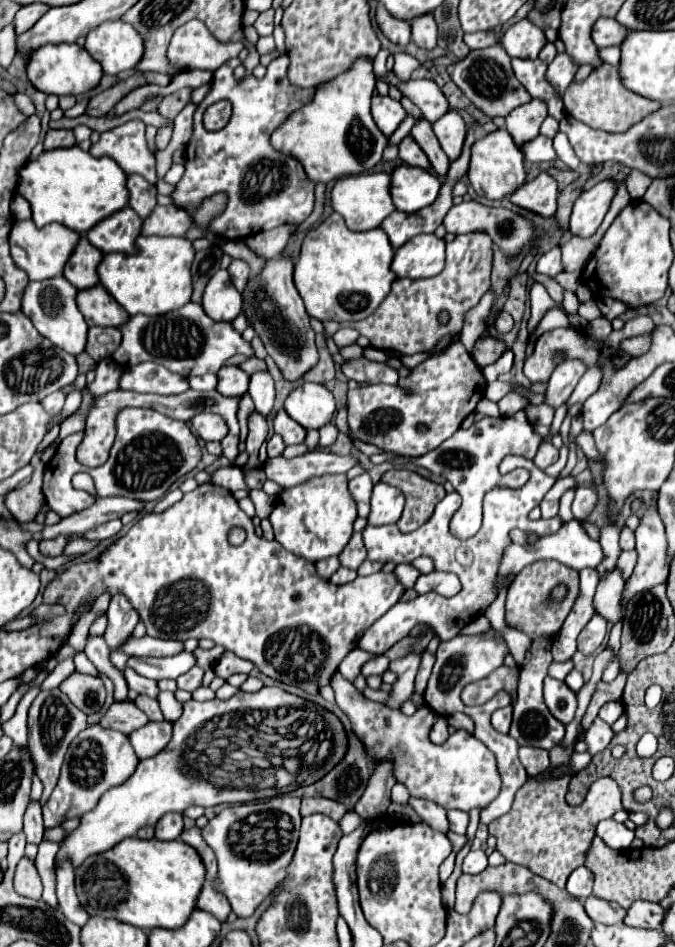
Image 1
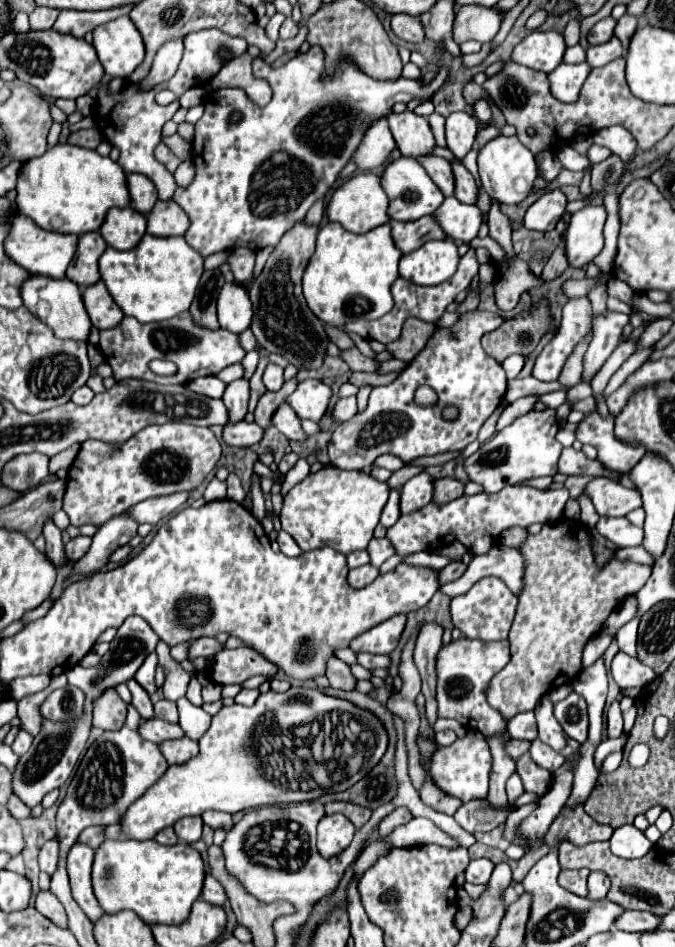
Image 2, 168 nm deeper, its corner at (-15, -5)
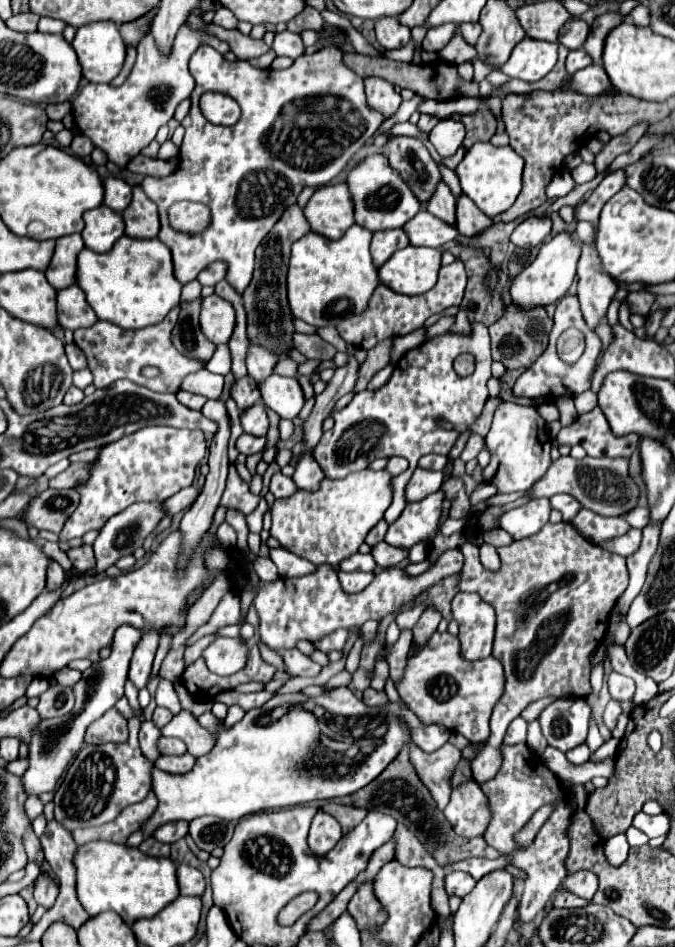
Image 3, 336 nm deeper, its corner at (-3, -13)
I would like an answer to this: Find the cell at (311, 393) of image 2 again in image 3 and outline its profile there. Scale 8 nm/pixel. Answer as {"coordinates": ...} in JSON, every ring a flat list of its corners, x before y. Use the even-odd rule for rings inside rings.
{"coordinates":[[271,374,267,376,267,380,261,380,257,386,261,392,263,404,273,412,277,412,281,418,293,420,305,404,297,378]]}

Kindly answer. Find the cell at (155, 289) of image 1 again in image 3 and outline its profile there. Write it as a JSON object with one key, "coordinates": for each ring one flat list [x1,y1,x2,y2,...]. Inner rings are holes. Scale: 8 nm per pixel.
{"coordinates":[[121,236,105,254,83,248,77,256,77,286,85,292,87,304,99,320,113,322,125,330,157,324,179,304,181,284,173,276,173,260,169,248,159,240,135,240]]}

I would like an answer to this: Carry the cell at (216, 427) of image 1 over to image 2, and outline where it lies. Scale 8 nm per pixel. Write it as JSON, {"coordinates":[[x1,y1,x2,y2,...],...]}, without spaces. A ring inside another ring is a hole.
{"coordinates":[[241,420,239,424,227,424,227,426,223,426,221,438,229,446,249,448,251,444,255,444,255,442,259,442,263,438,263,428,259,428,255,422,247,424,245,420]]}

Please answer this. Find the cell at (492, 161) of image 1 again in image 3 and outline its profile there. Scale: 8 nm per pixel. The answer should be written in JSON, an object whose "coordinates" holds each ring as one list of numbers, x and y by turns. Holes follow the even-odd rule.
{"coordinates":[[479,142,467,150,465,158,455,168,455,174,459,176,463,192,477,204,477,208,481,208,489,218,495,218,497,214,509,210,521,192,523,160,513,152,511,146,493,146,491,142]]}

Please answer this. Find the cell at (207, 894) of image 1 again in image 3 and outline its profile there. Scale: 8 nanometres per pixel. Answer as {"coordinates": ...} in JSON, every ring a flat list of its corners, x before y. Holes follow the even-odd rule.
{"coordinates":[[177,864,177,884,183,896,201,896,205,890,203,874,189,864]]}

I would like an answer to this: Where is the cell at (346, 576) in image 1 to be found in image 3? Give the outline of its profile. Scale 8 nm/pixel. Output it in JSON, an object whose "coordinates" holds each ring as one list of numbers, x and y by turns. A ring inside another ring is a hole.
{"coordinates":[[339,572,339,582,343,586,345,592,353,594,353,592,361,592,363,588,369,586,369,582,373,580,373,574,365,574,365,572]]}

